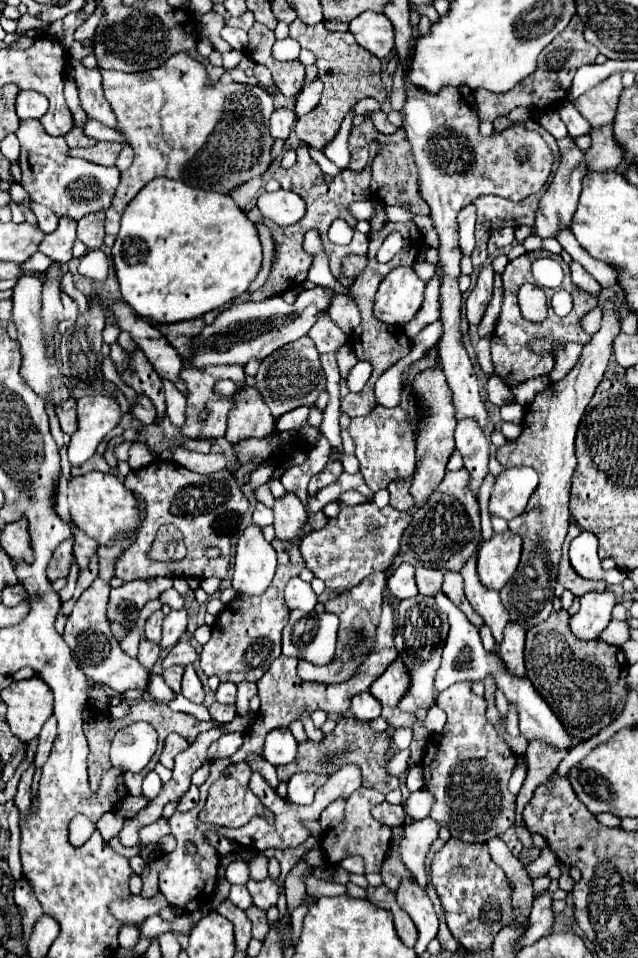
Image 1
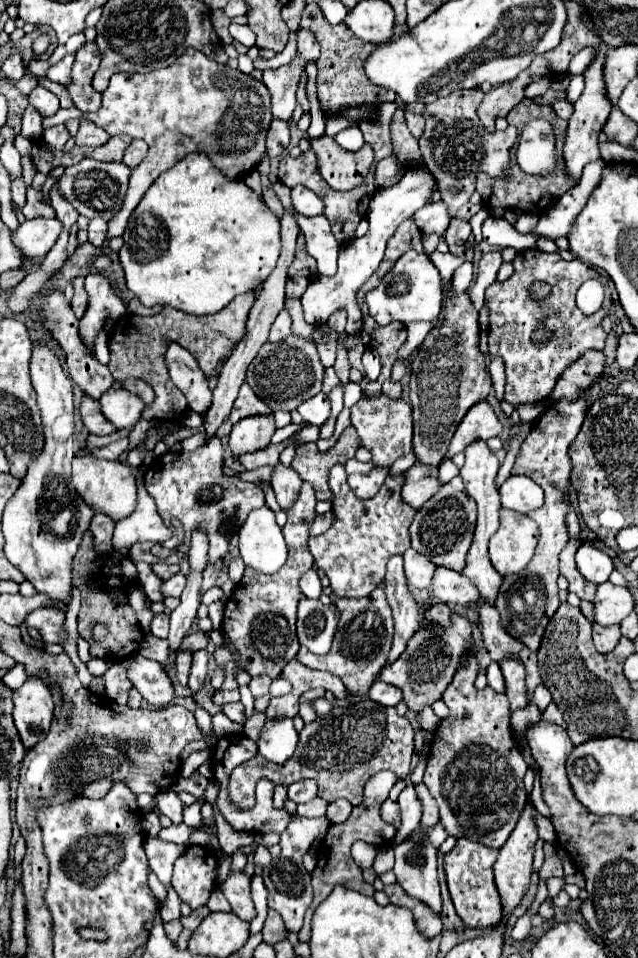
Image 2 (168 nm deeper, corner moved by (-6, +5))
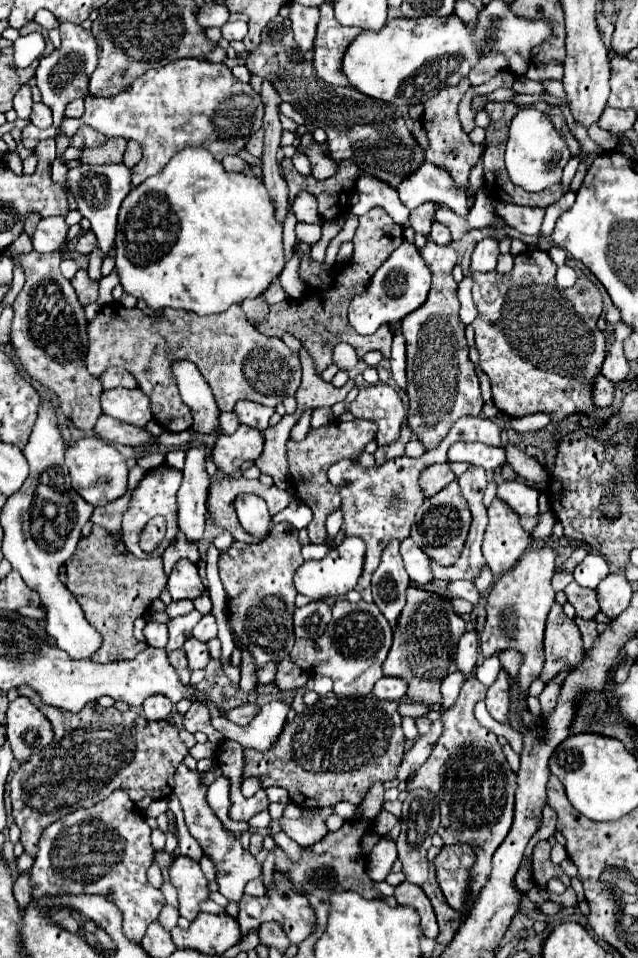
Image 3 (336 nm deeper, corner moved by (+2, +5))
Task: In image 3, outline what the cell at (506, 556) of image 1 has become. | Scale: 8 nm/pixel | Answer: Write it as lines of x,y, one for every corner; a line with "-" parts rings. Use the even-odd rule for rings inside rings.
495,498
487,508
489,524
483,538
483,556
495,576
511,570
531,544
529,534
519,526
519,516

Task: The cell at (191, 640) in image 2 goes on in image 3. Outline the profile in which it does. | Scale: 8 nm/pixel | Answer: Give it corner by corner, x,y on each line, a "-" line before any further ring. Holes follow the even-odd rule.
203,616
199,620
199,624
193,628
193,638
199,642
209,642
213,638
217,638
217,624
215,624
215,616

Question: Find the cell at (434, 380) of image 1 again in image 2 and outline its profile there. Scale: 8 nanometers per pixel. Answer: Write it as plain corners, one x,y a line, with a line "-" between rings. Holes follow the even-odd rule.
443,284
443,290
445,290
445,294
447,294
445,300
443,300
443,314
445,314
445,320
439,322
439,324
435,324
433,330
429,330
427,338
423,340
421,352
417,352
417,356
415,356
413,364
411,364
411,382
409,382
409,398
411,398
411,408
413,408
413,450
415,450
417,460
419,460
421,464
433,464
433,466
439,466
439,464
443,462
443,454
447,452
447,446
449,446
449,442
451,442
451,438
453,438
453,434
455,434
459,422
461,422
463,416
469,412
469,408
475,406
477,402
485,400
485,398
489,396
489,392
491,392
491,378
489,378
489,374
487,374
487,370
485,370
485,358
483,358
483,354
479,352
479,322
477,322
477,310
473,308
473,304
471,304
467,292
455,294
451,284
449,284
447,288
445,288
445,284

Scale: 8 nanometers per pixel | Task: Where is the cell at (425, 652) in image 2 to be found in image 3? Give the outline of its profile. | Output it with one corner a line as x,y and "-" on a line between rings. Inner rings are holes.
409,588
407,604
399,616
399,624
393,634
393,646
387,660
383,662
383,674
403,678
407,682
407,700
421,702
425,706
441,704
441,682
451,672
457,672
455,650
463,634
465,622
451,610
449,600
419,588

